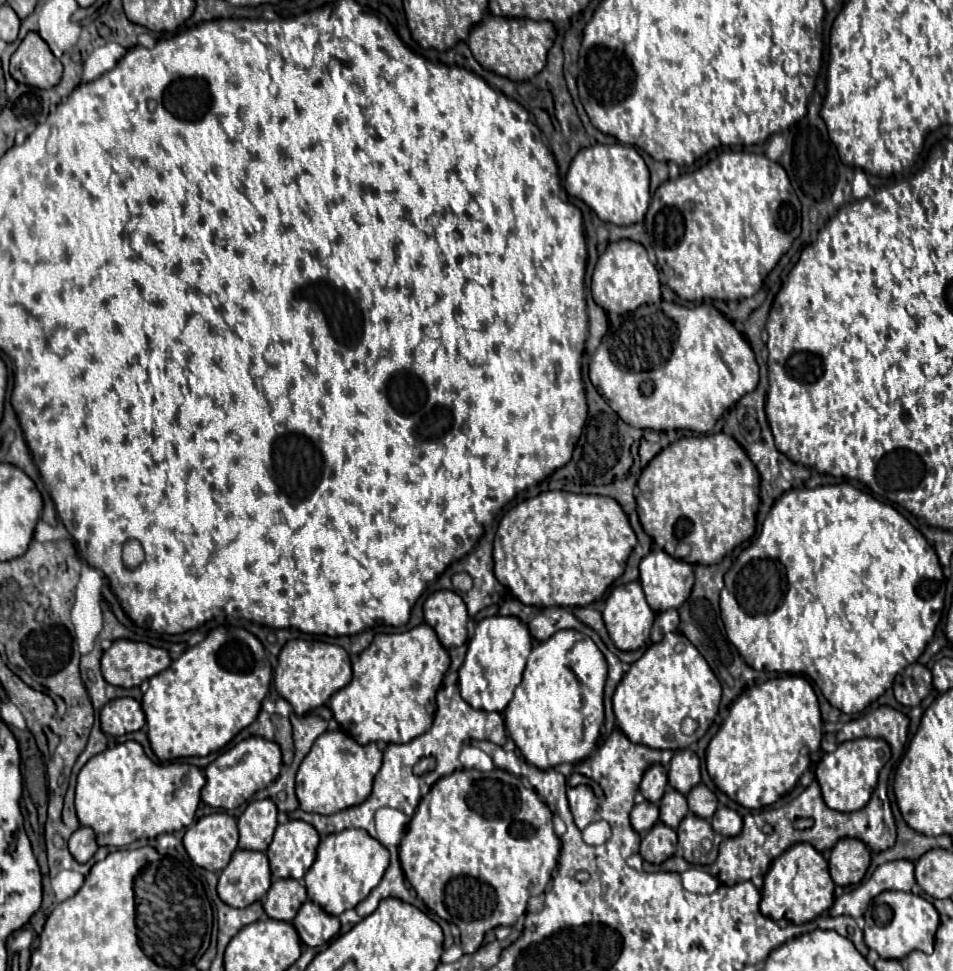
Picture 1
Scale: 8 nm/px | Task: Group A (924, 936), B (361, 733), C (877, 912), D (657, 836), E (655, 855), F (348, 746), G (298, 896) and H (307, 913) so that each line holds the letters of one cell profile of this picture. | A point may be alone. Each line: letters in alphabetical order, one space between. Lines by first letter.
A C
B
D E
F
G
H

